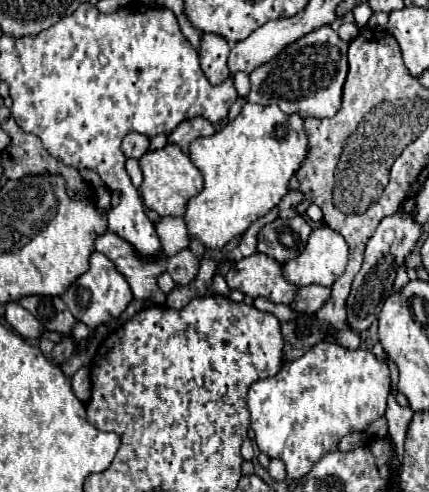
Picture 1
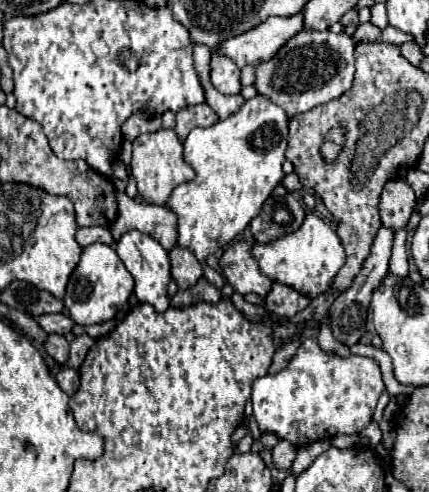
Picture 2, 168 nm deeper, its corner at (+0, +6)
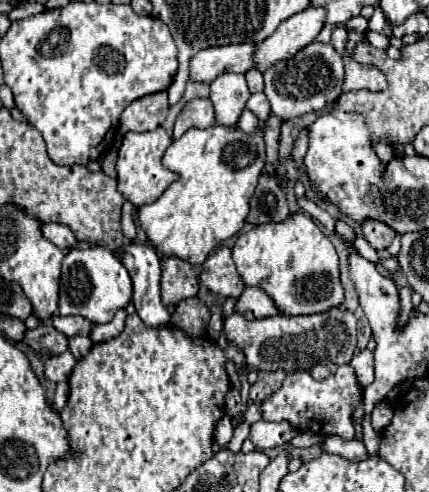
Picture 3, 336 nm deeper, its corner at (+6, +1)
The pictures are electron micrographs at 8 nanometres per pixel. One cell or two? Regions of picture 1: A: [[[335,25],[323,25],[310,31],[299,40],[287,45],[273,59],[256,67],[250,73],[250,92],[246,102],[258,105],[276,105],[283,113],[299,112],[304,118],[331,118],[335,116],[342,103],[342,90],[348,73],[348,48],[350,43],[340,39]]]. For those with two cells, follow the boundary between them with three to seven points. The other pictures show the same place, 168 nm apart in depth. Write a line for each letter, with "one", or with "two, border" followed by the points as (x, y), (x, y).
A: one

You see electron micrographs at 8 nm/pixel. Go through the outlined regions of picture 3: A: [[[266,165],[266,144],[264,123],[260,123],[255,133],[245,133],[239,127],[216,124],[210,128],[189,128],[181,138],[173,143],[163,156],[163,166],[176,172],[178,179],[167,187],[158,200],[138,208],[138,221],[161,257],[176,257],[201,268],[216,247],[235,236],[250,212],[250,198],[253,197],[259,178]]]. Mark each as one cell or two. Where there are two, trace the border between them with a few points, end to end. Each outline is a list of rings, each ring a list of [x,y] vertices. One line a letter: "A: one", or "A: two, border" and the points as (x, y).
A: one

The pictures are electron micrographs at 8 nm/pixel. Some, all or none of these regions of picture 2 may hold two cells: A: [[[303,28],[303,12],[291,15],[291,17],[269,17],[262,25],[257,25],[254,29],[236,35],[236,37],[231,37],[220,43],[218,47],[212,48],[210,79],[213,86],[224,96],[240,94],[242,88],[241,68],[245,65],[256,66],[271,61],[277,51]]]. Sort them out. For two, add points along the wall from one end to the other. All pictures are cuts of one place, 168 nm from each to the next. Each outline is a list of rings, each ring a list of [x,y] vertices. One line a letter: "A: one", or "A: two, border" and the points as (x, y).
A: two, border (212, 54), (223, 54), (240, 68)

